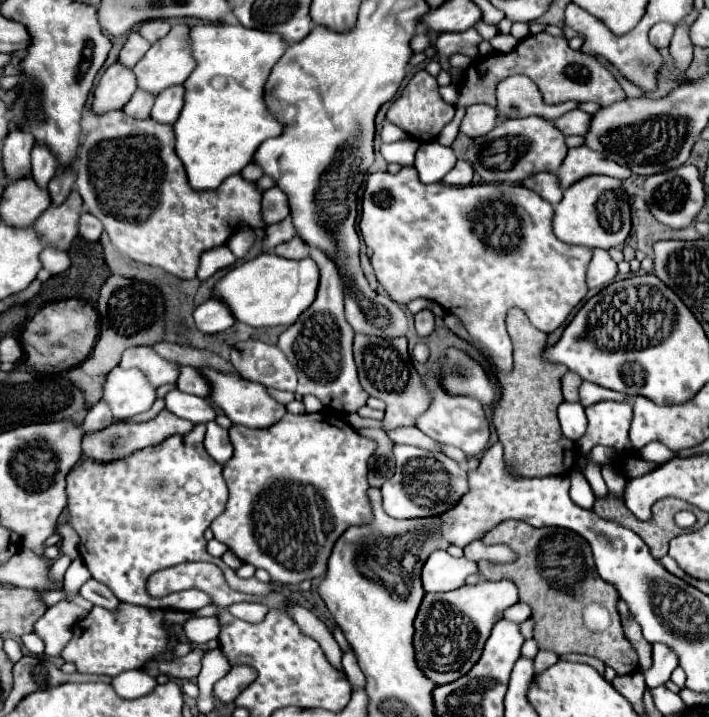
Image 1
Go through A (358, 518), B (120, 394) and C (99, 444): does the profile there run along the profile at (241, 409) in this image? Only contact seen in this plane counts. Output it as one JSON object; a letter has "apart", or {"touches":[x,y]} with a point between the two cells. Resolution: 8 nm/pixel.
{"A":{"touches":[260,428]},"B":"apart","C":"apart"}

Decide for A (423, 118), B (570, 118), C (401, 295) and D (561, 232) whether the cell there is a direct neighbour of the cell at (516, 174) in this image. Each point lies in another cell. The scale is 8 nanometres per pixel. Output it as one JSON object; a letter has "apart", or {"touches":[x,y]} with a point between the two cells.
{"A":"apart","B":{"touches":[557,128]},"C":{"touches":[502,181]},"D":"apart"}

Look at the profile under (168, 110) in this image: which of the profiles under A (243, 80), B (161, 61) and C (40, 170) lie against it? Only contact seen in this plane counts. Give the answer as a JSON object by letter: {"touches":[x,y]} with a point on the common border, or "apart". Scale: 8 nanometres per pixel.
{"A":{"touches":[183,104]},"B":{"touches":[169,87]},"C":"apart"}

